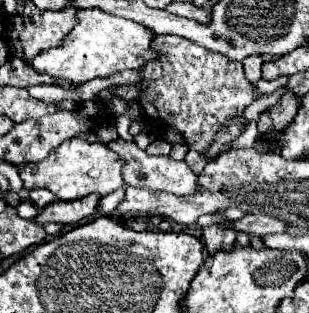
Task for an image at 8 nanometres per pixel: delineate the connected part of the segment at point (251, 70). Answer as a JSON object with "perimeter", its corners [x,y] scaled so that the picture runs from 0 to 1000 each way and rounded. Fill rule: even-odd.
{"perimeter":[[[809,176],[783,195],[790,208],[790,240],[803,259],[835,259],[841,252],[841,214],[848,214],[848,182],[841,176]]]}

